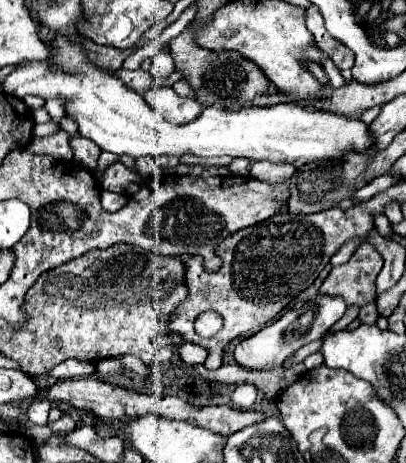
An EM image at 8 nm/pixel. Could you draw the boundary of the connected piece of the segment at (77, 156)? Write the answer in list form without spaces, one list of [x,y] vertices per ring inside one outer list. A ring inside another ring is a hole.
[[[74,134],[70,138],[70,146],[74,152],[74,162],[82,164],[84,168],[90,168],[90,172],[96,172],[94,168],[98,168],[98,158],[102,154],[102,150],[98,150],[98,146],[94,142],[90,142],[90,138],[82,138],[80,134]]]

